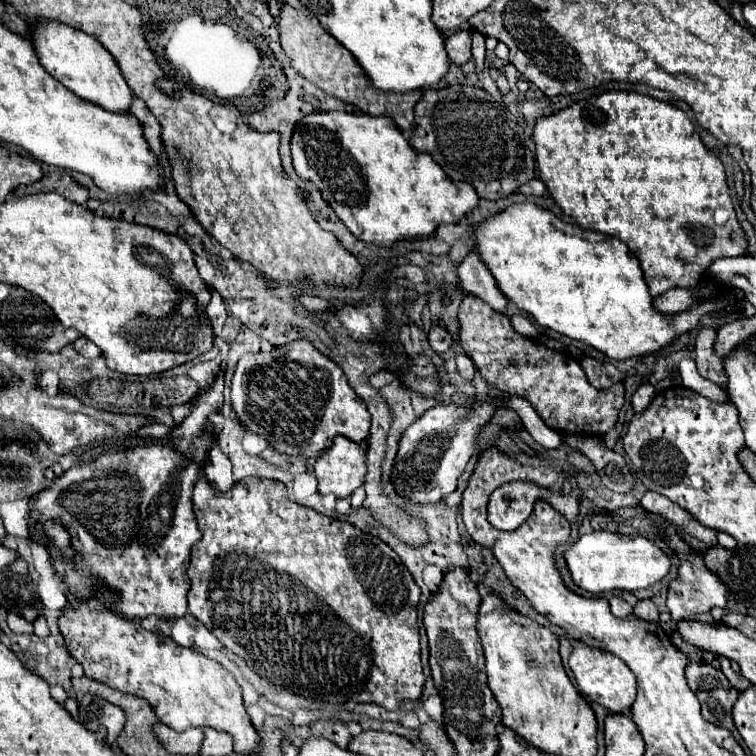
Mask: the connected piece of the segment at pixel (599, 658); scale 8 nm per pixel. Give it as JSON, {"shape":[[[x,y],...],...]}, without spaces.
{"shape":[[[576,643],[568,665],[576,677],[580,691],[588,699],[600,703],[602,707],[606,707],[608,711],[618,713],[618,715],[626,713],[632,707],[632,703],[636,699],[636,679],[634,679],[634,673],[616,655],[594,649],[594,647],[586,647],[584,643]]]}

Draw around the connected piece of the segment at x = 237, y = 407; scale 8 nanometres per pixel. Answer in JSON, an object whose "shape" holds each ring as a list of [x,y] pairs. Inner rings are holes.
{"shape":[[[290,341],[270,353],[246,353],[234,371],[232,379],[232,411],[242,425],[256,435],[270,441],[274,449],[286,455],[318,459],[332,443],[336,435],[344,435],[356,443],[368,437],[370,413],[362,399],[350,387],[344,371],[326,355],[322,355],[310,341]]]}

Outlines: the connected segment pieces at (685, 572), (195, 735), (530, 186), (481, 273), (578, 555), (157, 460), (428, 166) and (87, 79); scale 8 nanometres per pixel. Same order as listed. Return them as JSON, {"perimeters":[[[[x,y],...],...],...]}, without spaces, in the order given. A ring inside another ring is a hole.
{"perimeters":[[[[664,525],[664,531],[670,537],[670,547],[676,549],[678,557],[680,557],[678,579],[672,580],[672,583],[669,584],[668,601],[666,601],[672,619],[680,621],[680,619],[686,619],[690,615],[706,613],[712,607],[726,607],[726,587],[722,587],[720,579],[716,575],[712,575],[709,569],[706,569],[704,562],[698,557],[700,553],[694,551],[688,555],[688,545],[676,535],[676,531],[668,525]]],[[[154,723],[152,731],[156,735],[156,739],[162,743],[162,747],[170,753],[178,753],[178,755],[194,755],[200,749],[200,743],[204,739],[202,729],[190,729],[190,731],[174,731],[162,723]]],[[[532,179],[530,183],[526,183],[526,185],[522,185],[522,187],[520,187],[520,193],[524,193],[524,195],[544,197],[548,191],[546,191],[546,185],[544,185],[540,179]]],[[[468,253],[466,259],[458,265],[458,277],[460,277],[460,287],[464,293],[482,299],[498,313],[506,309],[508,305],[506,297],[500,293],[494,277],[490,275],[488,267],[476,257],[476,253]]],[[[592,531],[582,535],[566,553],[566,563],[578,587],[590,593],[606,593],[616,589],[636,591],[662,581],[670,573],[670,557],[642,535],[620,535],[610,531]]],[[[218,373],[210,389],[198,397],[192,413],[174,429],[176,441],[138,445],[124,455],[102,455],[86,467],[72,465],[46,489],[38,491],[38,495],[30,499],[28,531],[32,533],[36,543],[46,547],[46,551],[50,553],[52,569],[66,583],[72,595],[88,599],[88,595],[92,595],[92,587],[96,585],[118,591],[114,611],[130,621],[142,621],[150,615],[156,615],[160,619],[180,619],[186,615],[186,597],[190,591],[190,579],[186,575],[186,569],[190,561],[190,549],[194,543],[200,541],[190,495],[196,477],[204,465],[204,453],[212,445],[214,431],[212,427],[208,427],[206,417],[218,411],[222,405],[222,381],[222,373]],[[46,521],[56,521],[66,527],[66,531],[70,533],[70,547],[76,551],[74,559],[68,559],[50,541],[46,541],[46,533],[42,529]]],[[[308,113],[294,127],[290,155],[298,177],[318,185],[346,227],[368,243],[392,247],[402,239],[430,237],[440,223],[460,221],[478,203],[474,187],[450,181],[438,163],[430,155],[420,155],[386,115]]],[[[40,21],[38,29],[34,29],[34,49],[40,57],[42,67],[74,95],[94,105],[100,105],[102,109],[112,113],[130,113],[132,91],[126,85],[114,57],[106,53],[106,49],[100,47],[100,43],[94,37],[66,27],[58,21]]]]}

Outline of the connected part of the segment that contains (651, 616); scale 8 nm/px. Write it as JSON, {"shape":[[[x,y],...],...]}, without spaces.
{"shape":[[[640,599],[634,605],[634,615],[638,615],[640,619],[646,619],[646,621],[658,621],[658,609],[650,599]]]}

